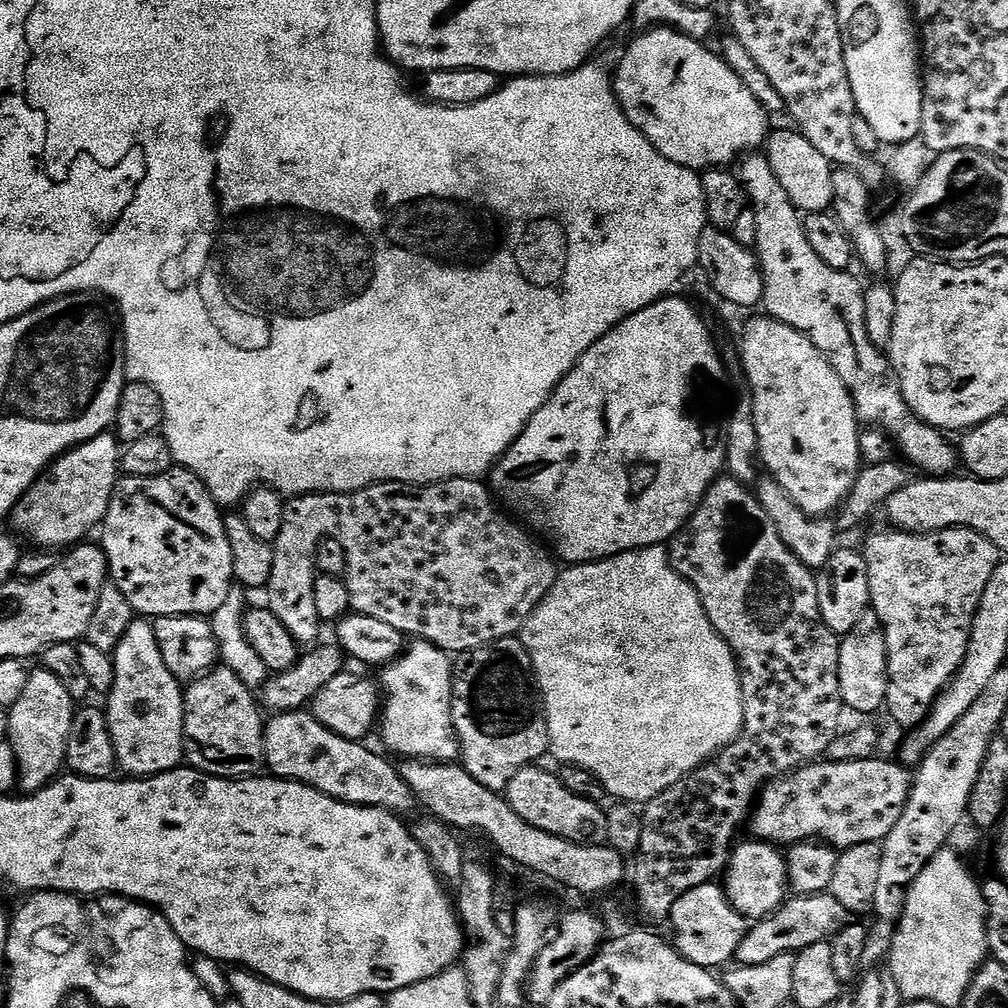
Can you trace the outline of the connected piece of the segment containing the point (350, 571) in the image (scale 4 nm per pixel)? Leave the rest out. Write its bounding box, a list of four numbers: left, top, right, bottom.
[266,478,558,654]

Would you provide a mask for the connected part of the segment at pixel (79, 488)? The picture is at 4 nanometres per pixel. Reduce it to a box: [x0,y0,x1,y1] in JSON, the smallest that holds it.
[10,431,121,550]

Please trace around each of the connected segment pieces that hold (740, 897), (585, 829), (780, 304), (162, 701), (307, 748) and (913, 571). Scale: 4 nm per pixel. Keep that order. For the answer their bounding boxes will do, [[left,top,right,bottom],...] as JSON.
[[722,838,789,922],[506,766,606,844],[738,154,958,476],[106,618,184,778],[264,710,417,814],[862,526,1002,730]]

